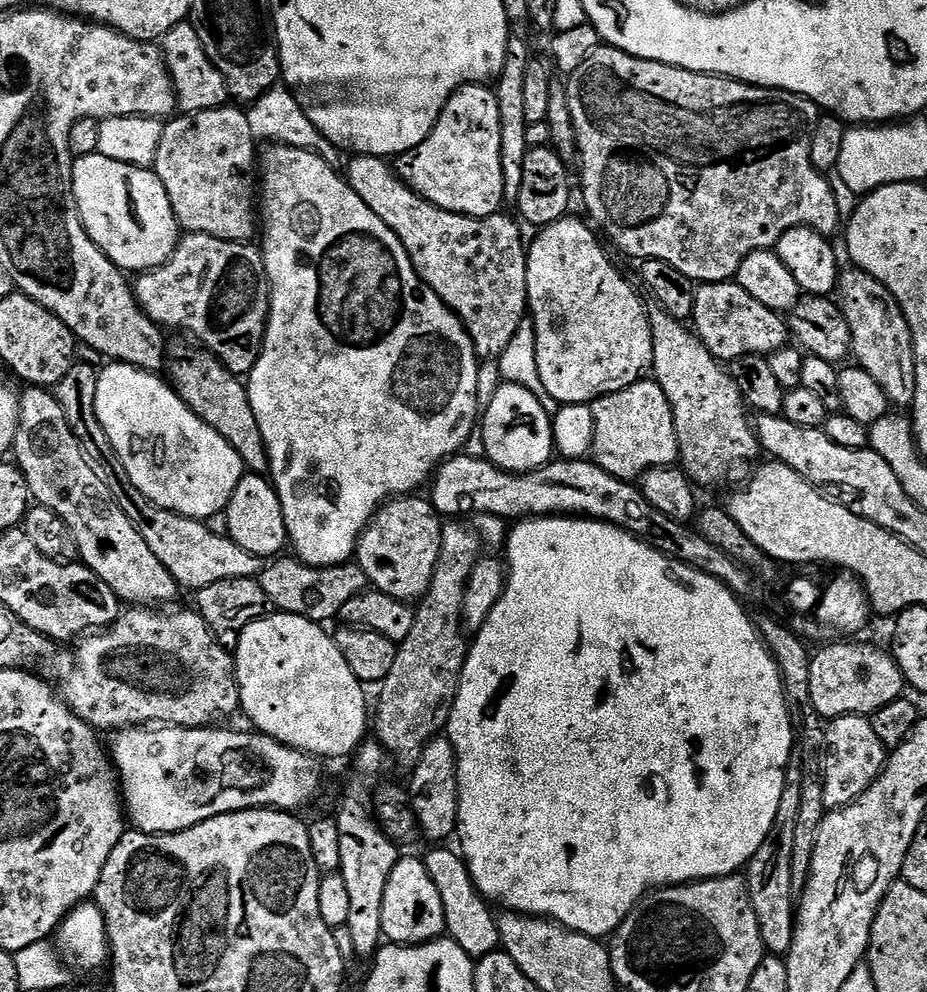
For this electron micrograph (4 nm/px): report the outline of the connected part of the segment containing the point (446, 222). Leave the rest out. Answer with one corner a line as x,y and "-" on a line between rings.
353,155
346,164
346,179
354,194
398,234
410,262
420,275
420,280
451,312
464,322
464,329
472,339
477,357
495,360
510,346
510,338
518,334
521,324
525,323
528,311
528,287
526,286
526,266
528,254
526,240
520,237
521,225
515,219
497,214
494,216
463,216
457,212
447,212
422,198
414,189
405,184
396,174
396,169
387,159
379,156

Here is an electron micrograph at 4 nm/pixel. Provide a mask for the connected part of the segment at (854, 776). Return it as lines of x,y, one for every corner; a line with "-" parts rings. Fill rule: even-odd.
839,716
831,721
824,729
824,806
825,809
845,808
854,803
880,776
886,763
886,749
882,742
878,742
878,734
874,734
874,726
871,719
866,716

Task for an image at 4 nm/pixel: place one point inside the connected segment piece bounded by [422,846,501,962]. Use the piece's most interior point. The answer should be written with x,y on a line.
467,920

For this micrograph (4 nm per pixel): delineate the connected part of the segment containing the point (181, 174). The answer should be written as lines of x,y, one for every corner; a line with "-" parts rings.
243,107
211,108
169,119
162,130
162,142
158,142
154,171
162,186
166,186
166,194
170,198
170,206
174,206
176,221
185,233
201,232
219,240
237,242
251,241
255,232
257,235
258,141
254,134
250,134
248,114

